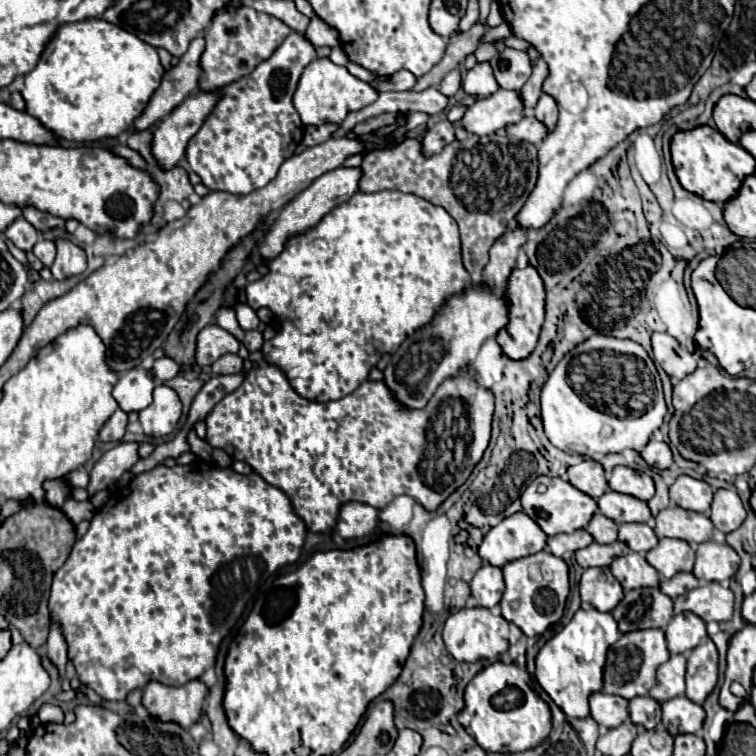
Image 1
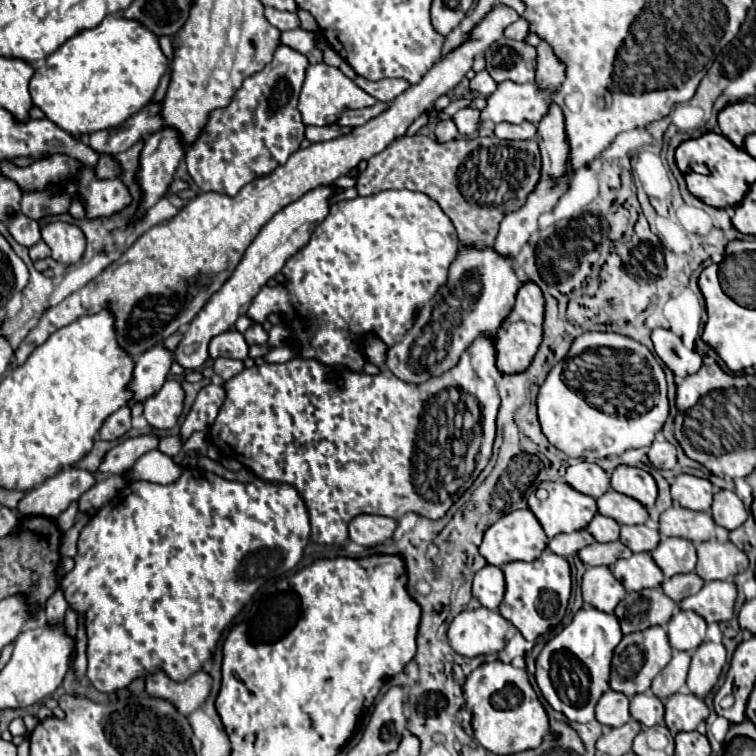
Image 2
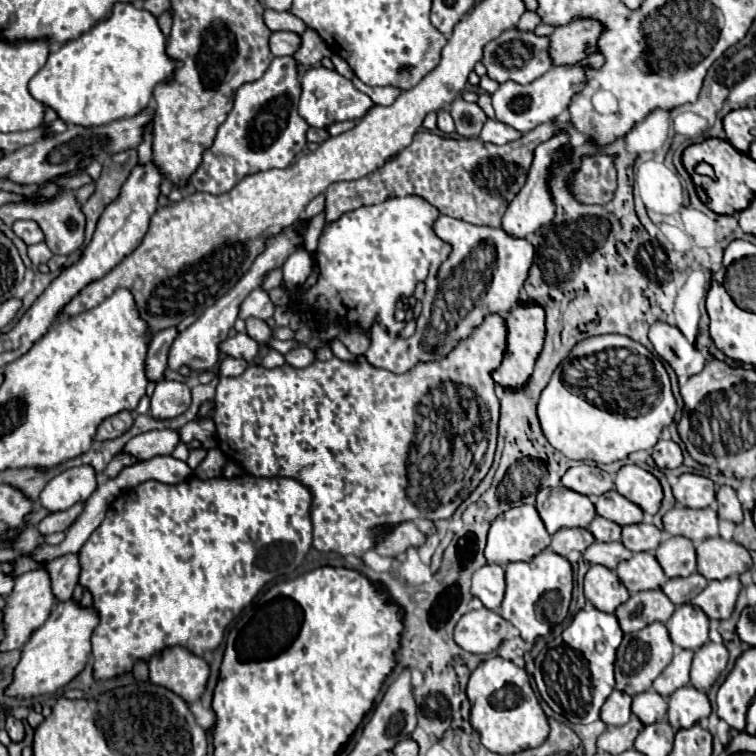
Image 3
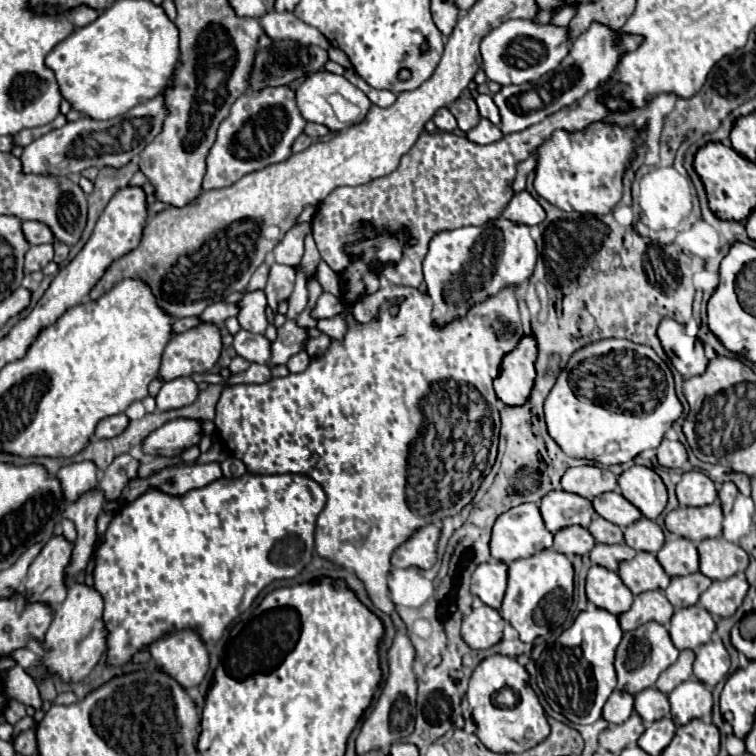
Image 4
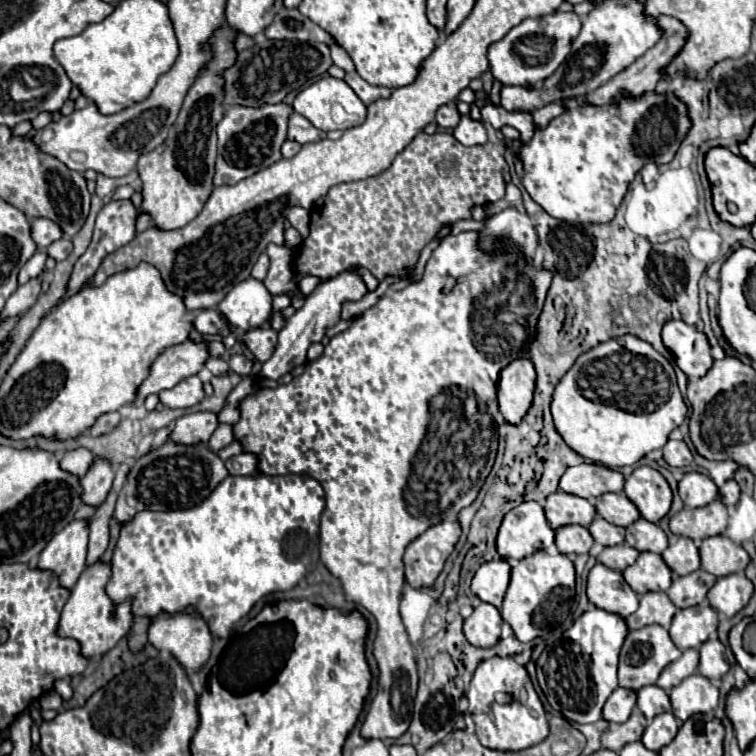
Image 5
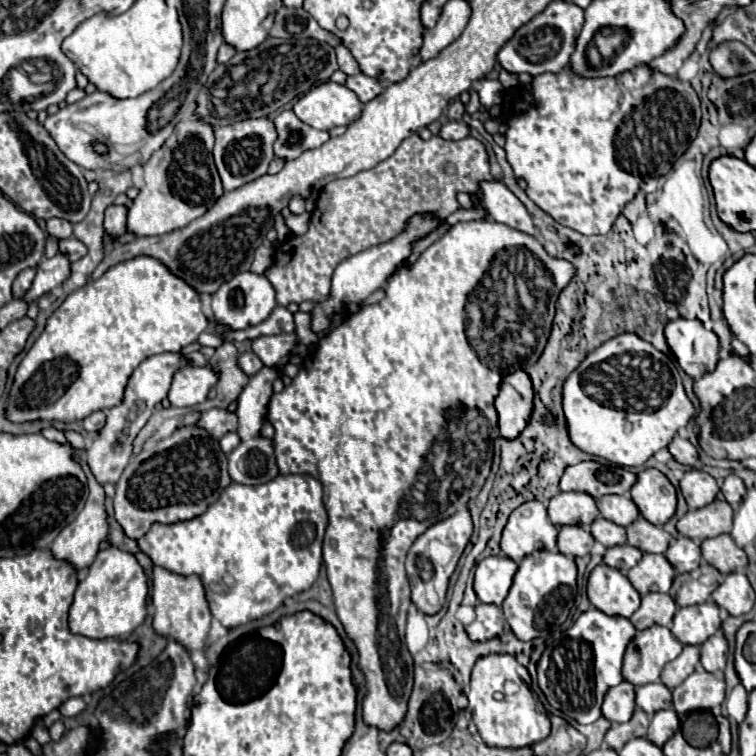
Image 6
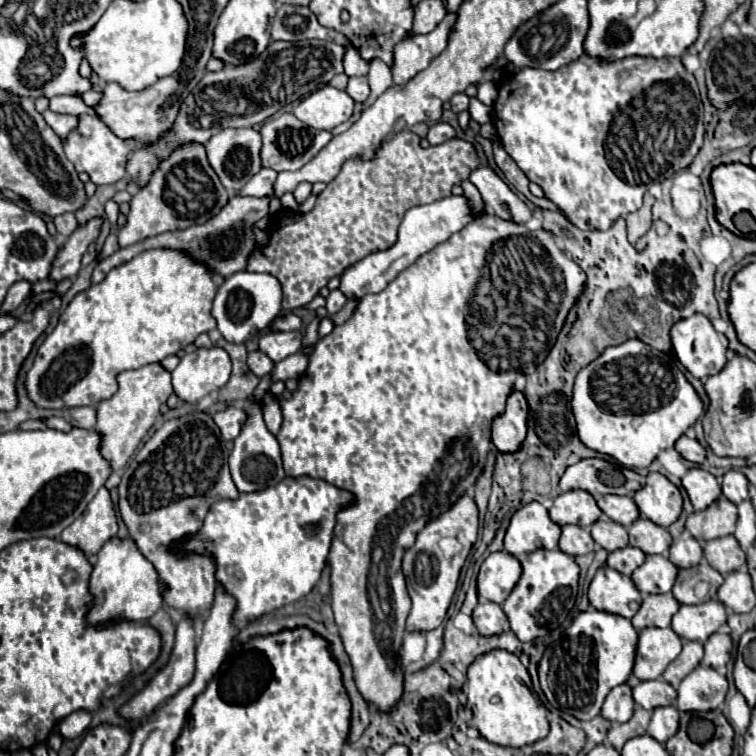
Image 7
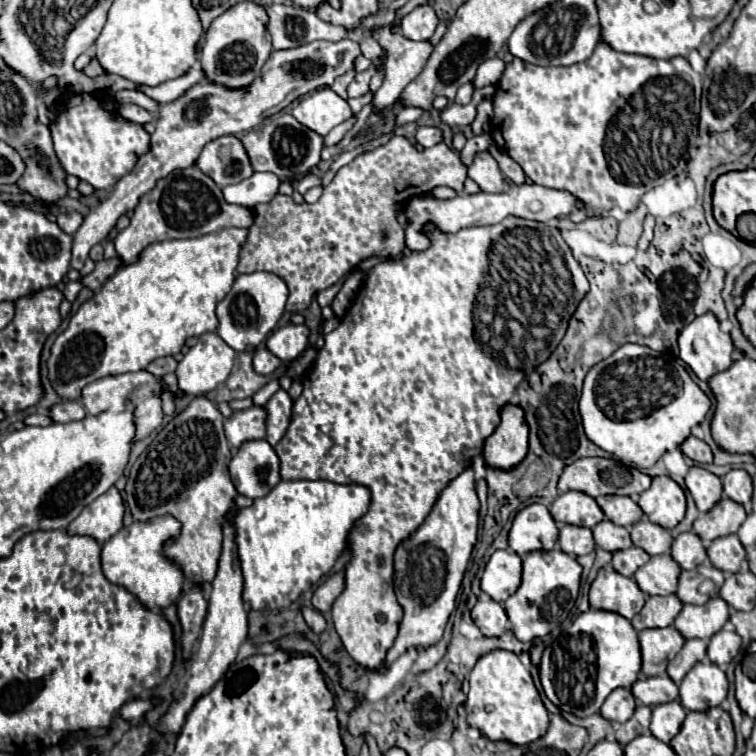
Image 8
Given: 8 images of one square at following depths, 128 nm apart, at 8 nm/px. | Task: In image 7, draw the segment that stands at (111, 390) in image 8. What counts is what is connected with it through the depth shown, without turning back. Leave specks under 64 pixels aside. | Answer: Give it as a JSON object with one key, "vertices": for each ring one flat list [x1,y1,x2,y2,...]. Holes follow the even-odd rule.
{"vertices":[[148,364,136,370,124,370,116,376,116,380,118,380,116,394,96,404,96,418,98,418,96,430,104,436,102,456,110,460,114,470,120,470,126,466,128,458,136,452,142,438,154,426,160,414,160,406,172,394,172,384,170,384,170,372,166,372,160,364]]}

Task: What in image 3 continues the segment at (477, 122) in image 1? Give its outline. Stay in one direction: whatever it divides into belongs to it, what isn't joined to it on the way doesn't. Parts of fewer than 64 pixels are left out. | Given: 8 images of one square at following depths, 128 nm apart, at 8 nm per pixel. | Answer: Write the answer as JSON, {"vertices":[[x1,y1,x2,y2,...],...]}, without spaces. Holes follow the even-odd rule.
{"vertices":[[592,44,592,46,586,46,584,58,580,62,576,62,574,66,554,66,542,78,534,80,528,86,522,86,516,82,500,84,500,88,492,94,492,106,496,110,496,120,512,126,518,132,530,132,538,124,558,118,570,106,574,94,578,94,578,90,582,90,582,86,586,86,586,70,590,70,590,66,594,66,594,70,598,70,598,66,602,66,602,62,604,62,604,58,602,58,602,54,598,54,598,46]]}

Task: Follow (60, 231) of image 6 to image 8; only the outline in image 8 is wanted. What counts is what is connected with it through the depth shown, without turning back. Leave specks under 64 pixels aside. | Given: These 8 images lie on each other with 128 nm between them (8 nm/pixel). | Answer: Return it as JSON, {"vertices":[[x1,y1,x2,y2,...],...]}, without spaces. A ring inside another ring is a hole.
{"vertices":[[68,210,64,214,58,214,58,226,68,232,68,234,74,234,78,230,78,226,82,224,84,216,78,214,78,210]]}

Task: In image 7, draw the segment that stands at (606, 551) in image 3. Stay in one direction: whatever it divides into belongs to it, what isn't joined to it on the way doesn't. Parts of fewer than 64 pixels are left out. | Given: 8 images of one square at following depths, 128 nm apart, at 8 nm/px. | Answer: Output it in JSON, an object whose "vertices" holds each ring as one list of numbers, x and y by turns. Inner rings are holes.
{"vertices":[[626,546,626,548,622,548,622,550,610,552,606,564,608,564,610,568,614,568,614,570,626,574,626,576,630,576,638,566,642,566,644,558,646,558,646,554,644,554,642,550,638,550,638,548,634,548,634,546]]}

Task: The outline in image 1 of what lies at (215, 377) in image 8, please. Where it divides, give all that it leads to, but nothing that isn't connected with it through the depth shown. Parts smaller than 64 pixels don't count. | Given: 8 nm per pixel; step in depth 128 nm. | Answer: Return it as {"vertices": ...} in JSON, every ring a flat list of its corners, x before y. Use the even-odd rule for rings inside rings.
{"vertices":[[166,384,156,386,154,390,154,402,140,412,140,424,144,428,144,434,148,436,166,436,170,434,182,414,182,404,178,394]]}

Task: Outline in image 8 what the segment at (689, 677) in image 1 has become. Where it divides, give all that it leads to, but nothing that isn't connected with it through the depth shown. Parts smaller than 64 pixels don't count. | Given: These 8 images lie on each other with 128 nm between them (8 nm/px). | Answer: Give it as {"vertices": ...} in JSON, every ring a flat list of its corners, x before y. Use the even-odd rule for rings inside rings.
{"vertices":[[720,630,708,642,708,658,714,664,722,666,728,664,734,656,738,656,740,648,742,648,742,638,736,632]]}

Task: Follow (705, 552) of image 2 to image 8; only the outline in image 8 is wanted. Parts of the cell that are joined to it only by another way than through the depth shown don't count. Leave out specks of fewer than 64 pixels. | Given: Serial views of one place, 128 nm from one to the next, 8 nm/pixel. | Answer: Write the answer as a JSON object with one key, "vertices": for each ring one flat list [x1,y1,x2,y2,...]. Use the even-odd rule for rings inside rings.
{"vertices":[[730,534,730,536,716,538,708,546,708,558,718,570,734,574,740,570,740,562,746,558,746,552,744,552,744,546,738,540,738,536]]}

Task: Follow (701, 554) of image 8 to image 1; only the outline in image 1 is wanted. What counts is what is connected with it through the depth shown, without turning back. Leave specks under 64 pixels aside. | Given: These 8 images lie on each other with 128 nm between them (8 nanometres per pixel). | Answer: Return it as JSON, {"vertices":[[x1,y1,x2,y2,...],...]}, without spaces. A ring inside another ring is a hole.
{"vertices":[[660,538,658,546,646,554,646,560,658,570,662,578,672,578,678,572,692,572,694,550,688,542,678,538]]}

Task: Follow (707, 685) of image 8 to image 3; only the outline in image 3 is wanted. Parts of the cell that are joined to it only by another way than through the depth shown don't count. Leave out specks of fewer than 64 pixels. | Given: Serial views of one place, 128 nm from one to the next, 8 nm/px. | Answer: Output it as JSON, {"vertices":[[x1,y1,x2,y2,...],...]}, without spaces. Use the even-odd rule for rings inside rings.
{"vertices":[[694,686,678,688,668,700,668,722,672,728,690,728,700,718,710,716,710,700]]}

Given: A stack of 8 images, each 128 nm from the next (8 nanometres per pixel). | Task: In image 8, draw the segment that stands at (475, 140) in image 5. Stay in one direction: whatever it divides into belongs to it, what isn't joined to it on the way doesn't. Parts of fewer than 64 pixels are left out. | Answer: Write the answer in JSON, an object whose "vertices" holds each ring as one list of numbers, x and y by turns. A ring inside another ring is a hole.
{"vertices":[[424,126,424,128,418,128,416,130,416,142,422,144,424,148,428,146,434,146,442,140,442,132,438,128,430,128,430,126]]}

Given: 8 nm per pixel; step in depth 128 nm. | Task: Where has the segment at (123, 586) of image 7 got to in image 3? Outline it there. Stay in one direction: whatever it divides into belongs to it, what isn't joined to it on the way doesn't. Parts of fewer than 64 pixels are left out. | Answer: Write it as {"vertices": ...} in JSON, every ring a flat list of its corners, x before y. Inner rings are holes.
{"vertices":[[76,600,58,602,46,624,32,634,28,644,22,650,22,660,14,670,14,684,6,690,10,696,40,696,40,694,54,694,54,690,72,682,86,666,88,658,92,656,90,650,90,636,98,624,98,612,94,608,84,608]]}

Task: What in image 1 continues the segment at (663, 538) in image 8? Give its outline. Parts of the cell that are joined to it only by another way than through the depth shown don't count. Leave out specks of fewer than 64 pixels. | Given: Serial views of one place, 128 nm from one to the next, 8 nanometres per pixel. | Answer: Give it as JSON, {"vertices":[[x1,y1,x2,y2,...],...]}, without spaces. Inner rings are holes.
{"vertices":[[622,524,618,530,618,540,638,554,646,554,658,544,658,536,648,524]]}

